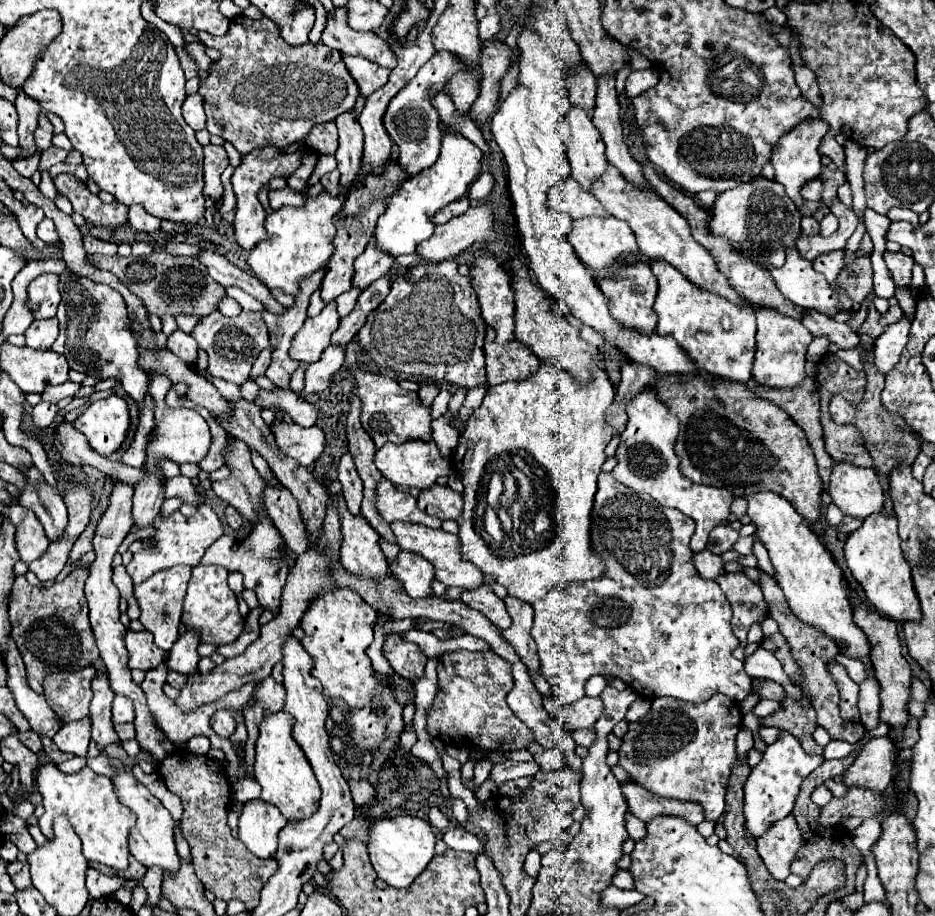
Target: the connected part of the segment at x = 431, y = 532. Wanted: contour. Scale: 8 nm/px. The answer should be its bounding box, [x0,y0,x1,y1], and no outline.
[390,521,484,591]

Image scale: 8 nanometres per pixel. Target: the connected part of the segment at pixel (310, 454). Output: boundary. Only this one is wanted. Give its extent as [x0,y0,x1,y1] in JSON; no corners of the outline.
[272,421,326,467]

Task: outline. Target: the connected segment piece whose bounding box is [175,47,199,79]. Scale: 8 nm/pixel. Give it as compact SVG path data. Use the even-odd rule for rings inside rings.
M175 47L176 54L180 59L181 66L184 70L187 79L196 77L198 75L198 66L196 63L187 55L186 51L181 47Z

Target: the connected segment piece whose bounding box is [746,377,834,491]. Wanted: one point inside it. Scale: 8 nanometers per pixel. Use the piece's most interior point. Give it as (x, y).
(803, 404)

